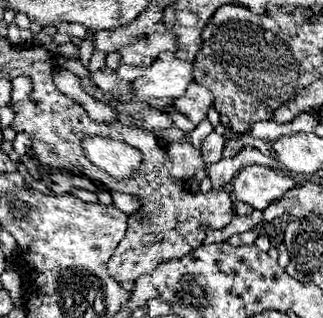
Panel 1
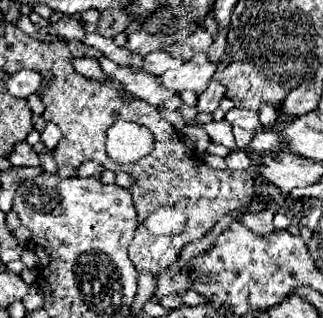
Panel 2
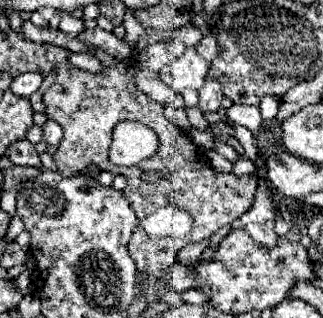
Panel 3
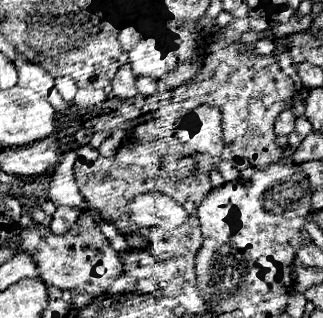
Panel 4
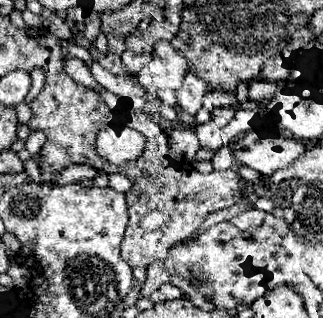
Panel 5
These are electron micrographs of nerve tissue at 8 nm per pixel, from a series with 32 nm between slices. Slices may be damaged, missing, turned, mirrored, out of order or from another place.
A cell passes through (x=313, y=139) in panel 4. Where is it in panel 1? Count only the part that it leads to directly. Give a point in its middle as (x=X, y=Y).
(x=0, y=163)

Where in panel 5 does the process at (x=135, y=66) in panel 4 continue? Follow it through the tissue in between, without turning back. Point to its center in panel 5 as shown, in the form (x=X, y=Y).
(x=167, y=70)

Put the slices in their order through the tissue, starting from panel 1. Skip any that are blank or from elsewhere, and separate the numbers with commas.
1, 5, 2, 3, 4

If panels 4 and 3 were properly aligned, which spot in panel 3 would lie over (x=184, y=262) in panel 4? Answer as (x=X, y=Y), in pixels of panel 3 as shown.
(x=143, y=273)

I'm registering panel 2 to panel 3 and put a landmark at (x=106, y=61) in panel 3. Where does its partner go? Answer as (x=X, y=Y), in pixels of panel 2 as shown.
(x=102, y=65)

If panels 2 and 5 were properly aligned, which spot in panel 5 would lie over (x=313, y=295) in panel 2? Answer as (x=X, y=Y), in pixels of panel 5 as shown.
(x=299, y=287)

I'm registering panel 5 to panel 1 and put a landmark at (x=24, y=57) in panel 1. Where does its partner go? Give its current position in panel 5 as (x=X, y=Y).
(x=39, y=42)

